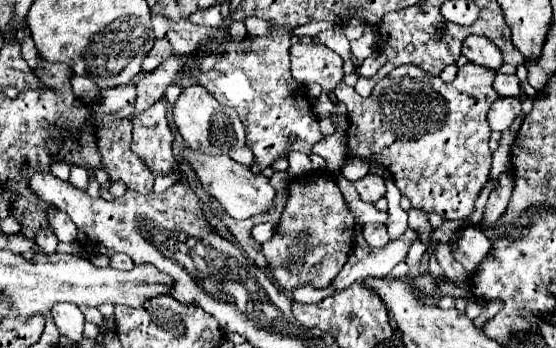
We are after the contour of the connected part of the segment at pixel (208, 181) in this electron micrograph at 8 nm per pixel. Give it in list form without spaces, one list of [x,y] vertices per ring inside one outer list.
[[[186,148],[182,152],[182,158],[192,164],[194,172],[198,174],[198,178],[202,182],[202,188],[210,196],[214,196],[232,218],[246,220],[250,216],[264,214],[274,206],[276,192],[274,192],[270,180],[264,174],[254,174],[248,166],[234,162],[230,156],[224,156],[224,154],[208,156],[208,154],[200,154],[200,152],[194,152],[194,150]]]

